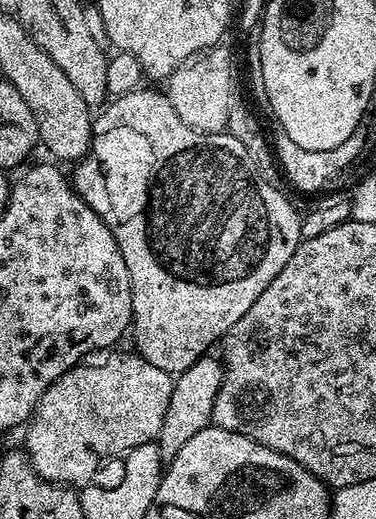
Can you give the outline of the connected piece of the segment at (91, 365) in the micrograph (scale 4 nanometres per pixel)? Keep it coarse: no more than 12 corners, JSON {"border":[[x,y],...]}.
{"border":[[136,351],[74,365],[37,400],[23,449],[84,487],[150,444],[174,378]]}

